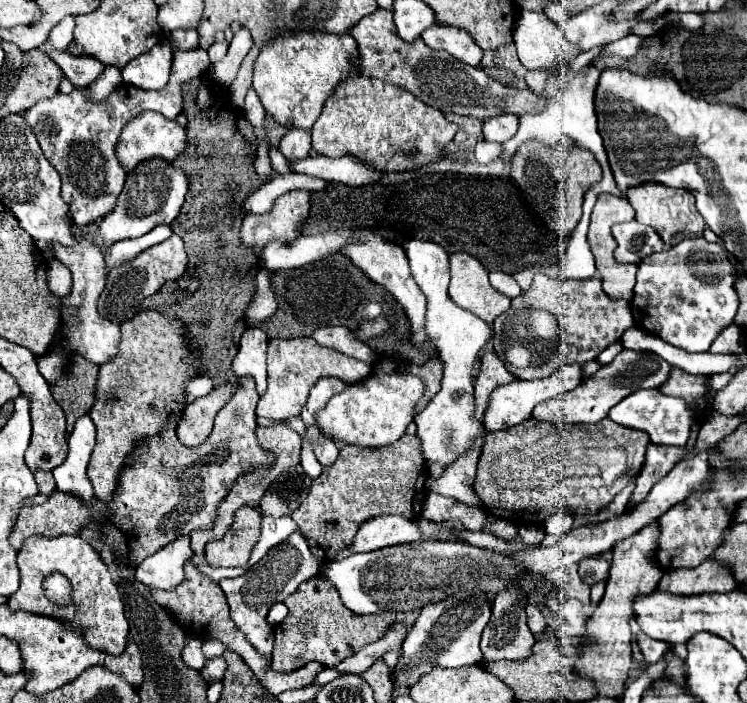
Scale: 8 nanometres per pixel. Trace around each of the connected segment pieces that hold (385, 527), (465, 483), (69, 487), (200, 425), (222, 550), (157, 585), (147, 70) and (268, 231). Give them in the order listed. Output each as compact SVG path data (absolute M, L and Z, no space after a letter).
M392 515L374 517L360 525L352 545L344 547L336 555L336 559L346 559L354 553L368 553L398 543L412 543L418 541L420 537L422 535L416 521L410 521L406 517L392 517Z
M484 435L478 437L472 449L464 457L460 457L454 465L450 465L450 469L446 469L440 479L430 479L428 489L438 495L452 497L466 507L482 507L482 501L474 491L476 463L482 451L482 441L484 441Z
M84 415L82 419L76 421L74 431L68 437L70 453L66 461L52 471L58 491L70 493L82 501L90 501L94 497L94 489L86 473L94 441L96 441L96 427L88 419L88 415Z
M224 383L216 389L212 389L206 397L194 399L186 405L186 417L178 425L178 439L186 447L196 447L204 443L204 439L212 433L214 417L216 413L232 399L240 383Z
M244 507L234 515L234 523L222 541L210 541L206 545L206 561L214 567L242 567L248 563L250 553L260 537L262 515Z
M178 539L136 567L136 581L150 589L174 589L184 581L184 563L192 557L190 539Z
M158 43L154 49L142 53L130 65L122 69L122 77L126 85L134 85L140 89L164 89L170 79L172 69L172 47L168 43Z
M288 191L276 197L268 213L248 213L242 223L242 243L246 247L264 247L270 237L290 241L300 235L300 225L308 217L308 191Z

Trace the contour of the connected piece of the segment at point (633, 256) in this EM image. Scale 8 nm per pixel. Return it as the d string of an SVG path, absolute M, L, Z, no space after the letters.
M638 221L614 225L612 235L616 239L614 257L618 263L640 263L644 257L664 249L658 233Z

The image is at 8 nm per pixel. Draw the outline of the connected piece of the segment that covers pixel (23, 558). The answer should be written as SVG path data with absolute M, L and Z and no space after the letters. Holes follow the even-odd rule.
M42 535L29 537L18 551L17 565L20 572L20 586L18 593L14 593L8 601L10 609L14 611L22 609L38 615L48 615L60 621L76 623L84 627L86 641L92 649L110 655L118 655L124 651L128 621L124 617L124 605L120 603L118 587L114 585L107 565L84 537L80 535L60 535L56 539L46 539ZM54 571L70 575L72 597L68 605L54 605L54 601L50 601L42 591L40 585L42 579ZM68 611L72 611L72 615L68 615Z

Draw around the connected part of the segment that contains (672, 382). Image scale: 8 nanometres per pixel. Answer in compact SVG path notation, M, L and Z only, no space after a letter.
M674 367L670 373L670 379L666 381L666 385L660 387L660 391L666 395L672 395L672 397L682 397L686 401L694 401L696 397L702 397L704 393L708 393L704 379L706 377L702 377L702 375L690 375L690 373L684 373L682 369Z

